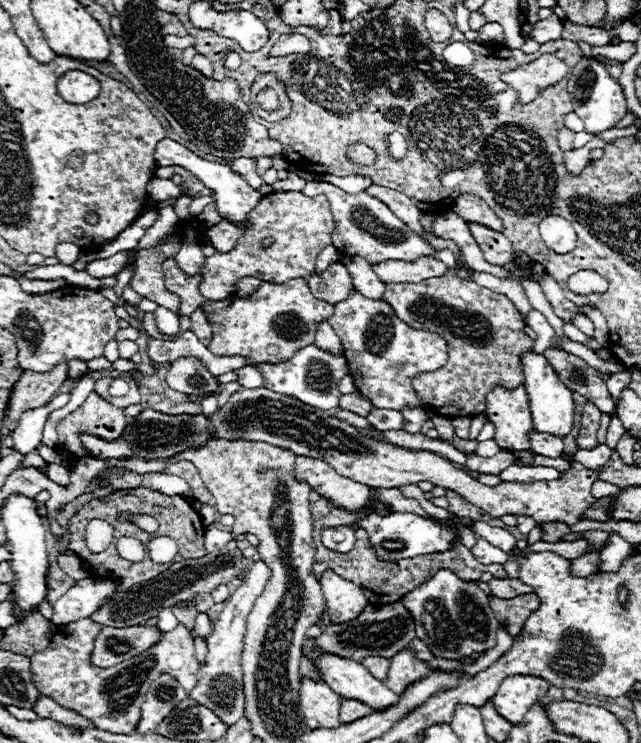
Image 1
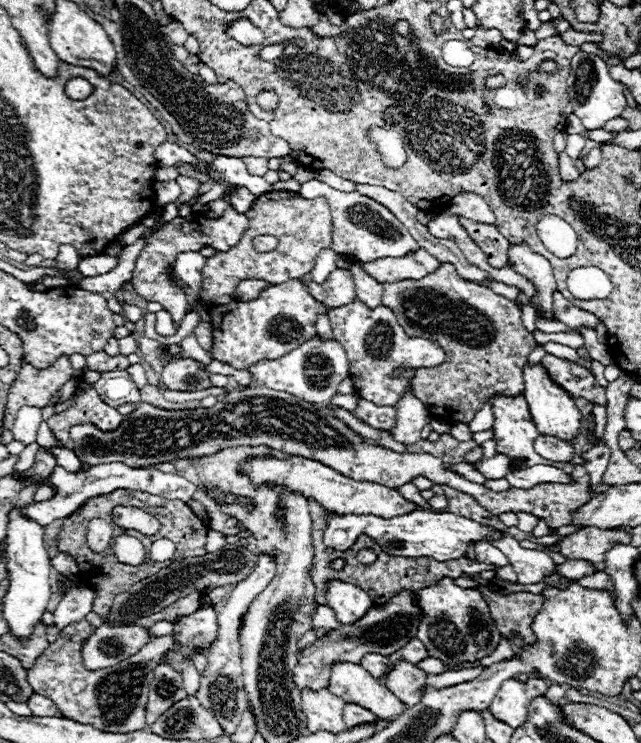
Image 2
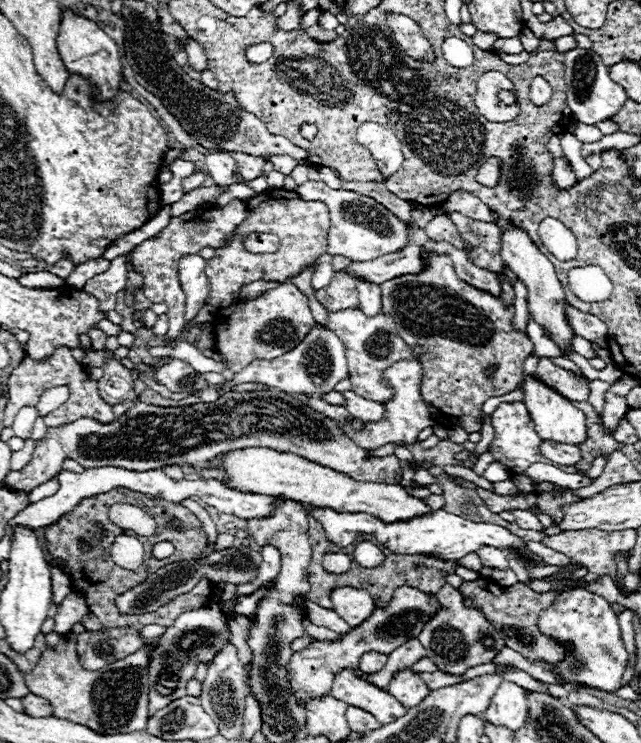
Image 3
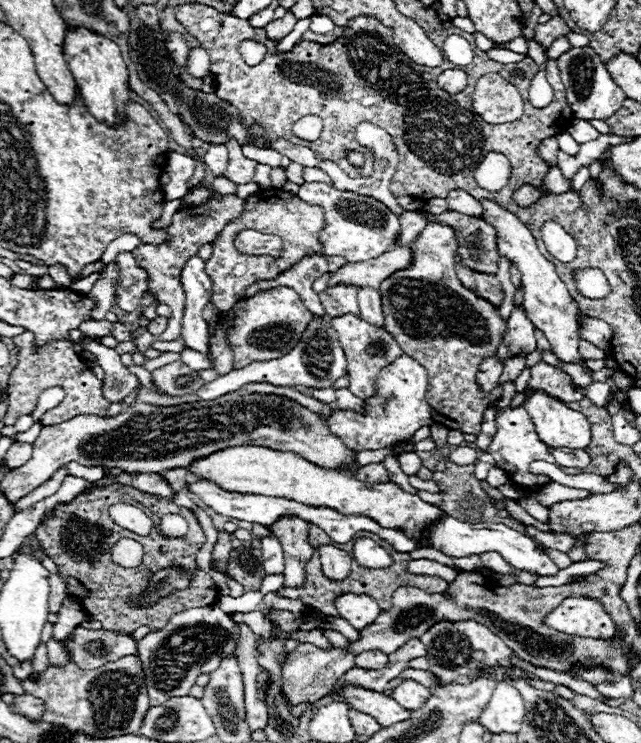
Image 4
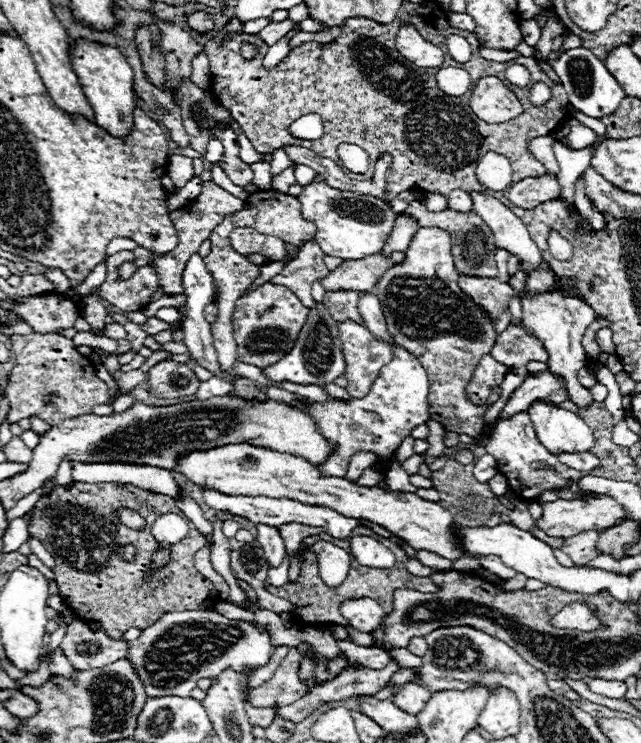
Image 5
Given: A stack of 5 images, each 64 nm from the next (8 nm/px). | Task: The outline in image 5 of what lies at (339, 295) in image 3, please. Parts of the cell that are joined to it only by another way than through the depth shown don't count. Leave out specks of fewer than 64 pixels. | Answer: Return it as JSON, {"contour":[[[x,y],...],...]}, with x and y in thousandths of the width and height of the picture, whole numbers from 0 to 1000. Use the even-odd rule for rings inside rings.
{"contour":[[[530,390],[530,393],[509,393],[505,409],[524,433],[537,433],[540,428],[549,428],[552,433],[565,433],[565,425],[559,420],[559,404],[562,396],[549,390]]]}

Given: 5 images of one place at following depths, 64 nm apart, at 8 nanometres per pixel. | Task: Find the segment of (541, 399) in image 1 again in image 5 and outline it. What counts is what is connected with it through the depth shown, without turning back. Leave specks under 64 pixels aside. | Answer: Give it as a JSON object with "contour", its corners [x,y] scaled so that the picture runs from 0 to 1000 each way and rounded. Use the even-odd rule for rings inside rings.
{"contour":[[[836,541],[824,552],[830,571],[836,573],[836,587],[852,606],[861,611],[902,611],[920,608],[927,600],[924,579],[895,555],[867,549],[864,544]]]}

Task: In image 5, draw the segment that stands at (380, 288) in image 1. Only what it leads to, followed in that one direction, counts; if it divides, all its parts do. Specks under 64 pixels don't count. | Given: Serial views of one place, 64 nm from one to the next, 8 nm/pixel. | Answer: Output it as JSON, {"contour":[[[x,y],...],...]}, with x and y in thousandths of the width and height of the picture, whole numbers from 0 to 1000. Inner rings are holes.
{"contour":[[[583,396],[562,398],[562,423],[568,431],[568,439],[587,450],[596,460],[605,460],[615,471],[615,482],[605,493],[599,493],[587,509],[587,514],[577,520],[574,530],[568,536],[546,536],[546,538],[512,538],[512,541],[484,541],[484,544],[465,544],[468,552],[477,557],[487,557],[487,565],[493,568],[499,584],[518,595],[521,608],[502,622],[490,624],[499,638],[530,638],[537,641],[543,633],[543,622],[555,608],[583,608],[590,614],[587,627],[596,633],[605,633],[605,624],[615,619],[615,611],[630,592],[643,581],[646,573],[661,571],[671,563],[668,555],[668,506],[658,495],[658,490],[627,466],[618,466],[612,460],[612,452],[605,450],[599,423],[593,404]]]}

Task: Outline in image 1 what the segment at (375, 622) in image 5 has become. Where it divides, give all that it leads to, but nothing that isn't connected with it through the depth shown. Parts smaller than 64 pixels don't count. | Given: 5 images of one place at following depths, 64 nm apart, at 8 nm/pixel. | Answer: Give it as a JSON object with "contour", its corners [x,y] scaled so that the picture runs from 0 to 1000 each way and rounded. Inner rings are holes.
{"contour":[[[515,767],[502,775],[502,797],[509,808],[509,821],[515,824],[521,840],[559,832],[574,816],[574,805],[568,802],[568,794],[562,789],[530,778]]]}

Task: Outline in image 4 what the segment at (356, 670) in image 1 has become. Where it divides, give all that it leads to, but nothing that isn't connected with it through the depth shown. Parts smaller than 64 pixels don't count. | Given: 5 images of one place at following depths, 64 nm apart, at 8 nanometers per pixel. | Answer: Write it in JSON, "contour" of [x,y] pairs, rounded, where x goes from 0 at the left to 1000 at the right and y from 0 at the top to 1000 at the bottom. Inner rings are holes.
{"contour":[[[543,923],[527,934],[537,937],[549,953],[565,956],[568,961],[580,961],[580,966],[587,966],[593,977],[615,977],[615,972],[630,972],[640,966],[637,956],[630,956],[618,942],[596,937],[593,931]]]}

